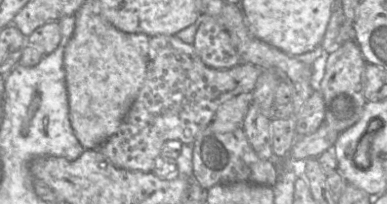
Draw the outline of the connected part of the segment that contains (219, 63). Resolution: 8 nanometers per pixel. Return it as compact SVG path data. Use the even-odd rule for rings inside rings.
M199 17L193 46L203 63L214 69L230 69L242 64L225 27L217 18Z

